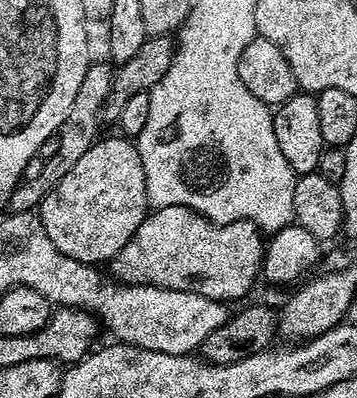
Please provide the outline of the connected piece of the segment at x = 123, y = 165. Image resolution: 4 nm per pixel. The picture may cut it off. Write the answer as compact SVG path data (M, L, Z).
M117 137L96 141L72 172L42 200L40 217L46 235L64 256L77 262L109 263L132 240L148 213L146 173L137 145L125 137Z

